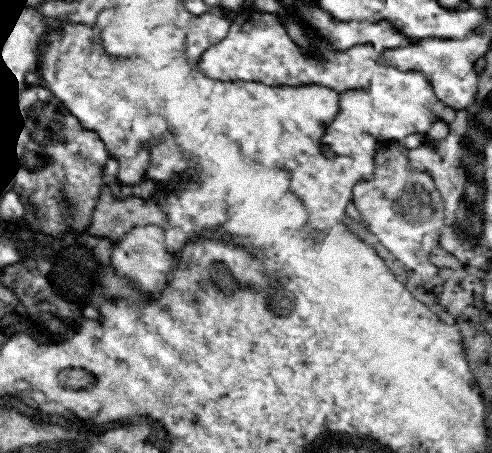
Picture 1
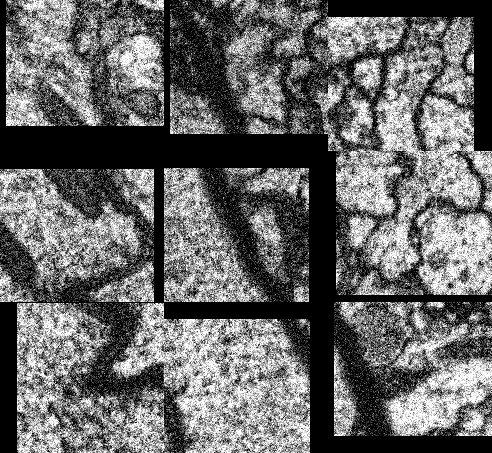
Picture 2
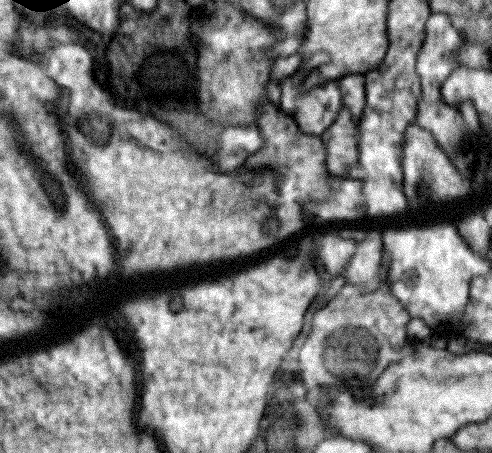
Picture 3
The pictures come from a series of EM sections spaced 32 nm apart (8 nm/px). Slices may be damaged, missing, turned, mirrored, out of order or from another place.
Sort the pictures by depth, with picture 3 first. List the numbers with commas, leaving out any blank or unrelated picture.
3, 2, 1

